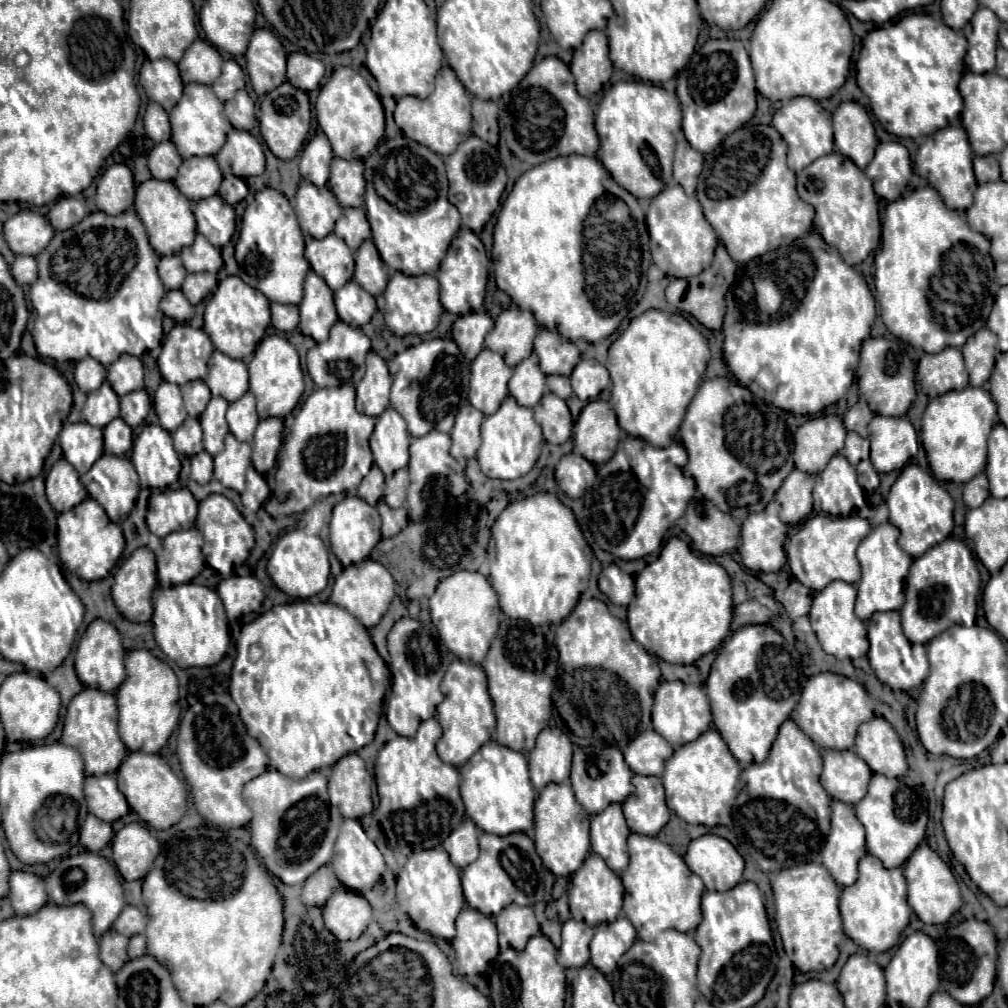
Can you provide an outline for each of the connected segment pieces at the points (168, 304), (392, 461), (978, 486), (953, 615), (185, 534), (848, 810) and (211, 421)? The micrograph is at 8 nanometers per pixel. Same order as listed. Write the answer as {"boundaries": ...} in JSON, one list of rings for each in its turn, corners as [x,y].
{"boundaries":[[[[179,289],[165,293],[161,301],[161,311],[177,323],[185,323],[193,317],[193,305],[187,301],[187,297],[183,297]]],[[[389,407],[377,417],[375,431],[369,443],[371,443],[375,465],[387,477],[407,467],[411,435],[407,431],[405,419],[395,409]]],[[[979,473],[977,477],[965,483],[963,501],[967,507],[979,507],[987,497],[989,497],[989,483],[987,483],[985,473]]],[[[953,537],[935,545],[935,549],[929,549],[927,553],[923,553],[923,557],[913,561],[907,577],[907,589],[905,589],[907,601],[901,609],[901,623],[905,637],[911,643],[925,645],[935,635],[943,633],[943,629],[949,629],[955,623],[971,627],[977,615],[979,589],[981,589],[981,575],[969,547]]],[[[197,529],[175,531],[163,539],[163,551],[157,557],[157,577],[161,587],[189,583],[205,565],[201,553],[203,535]]],[[[833,801],[831,809],[831,833],[821,851],[821,863],[841,887],[849,887],[857,881],[859,859],[867,855],[865,829],[851,805]]],[[[213,397],[207,409],[199,417],[203,425],[203,445],[205,445],[205,451],[211,455],[217,455],[219,451],[223,451],[223,441],[225,441],[225,435],[229,433],[229,425],[225,421],[227,407],[229,403],[223,397]]]]}

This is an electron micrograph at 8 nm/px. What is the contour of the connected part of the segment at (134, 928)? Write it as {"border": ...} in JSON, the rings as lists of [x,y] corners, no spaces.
{"border":[[[127,905],[123,909],[123,913],[117,917],[113,929],[117,933],[123,933],[125,937],[133,937],[133,935],[139,935],[141,931],[145,931],[145,923],[147,923],[147,917],[133,905]]]}

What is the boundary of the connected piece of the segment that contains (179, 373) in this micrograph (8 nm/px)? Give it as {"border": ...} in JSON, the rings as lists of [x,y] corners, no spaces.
{"border":[[[175,325],[165,335],[157,365],[165,381],[185,385],[187,381],[207,377],[207,361],[211,353],[213,343],[203,329]]]}

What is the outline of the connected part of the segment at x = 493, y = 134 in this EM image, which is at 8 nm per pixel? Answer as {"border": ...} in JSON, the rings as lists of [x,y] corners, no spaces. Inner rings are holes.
{"border":[[[473,99],[473,133],[483,137],[483,141],[497,145],[499,127],[497,127],[497,105],[493,101]]]}

